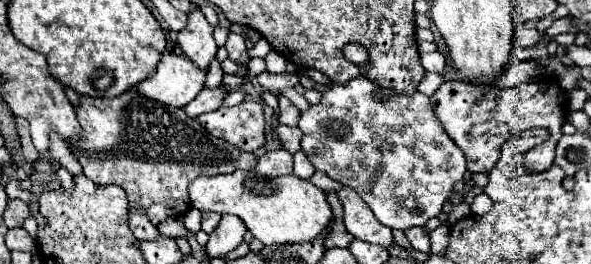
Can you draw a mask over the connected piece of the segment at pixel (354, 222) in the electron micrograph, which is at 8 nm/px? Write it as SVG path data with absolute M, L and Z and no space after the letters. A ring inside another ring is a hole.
M341 188L337 196L343 204L343 222L355 238L361 238L369 244L379 244L383 248L389 248L393 244L391 230L387 226L381 226L377 218L373 218L373 212L355 190Z

